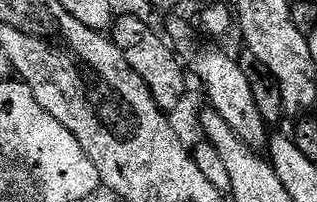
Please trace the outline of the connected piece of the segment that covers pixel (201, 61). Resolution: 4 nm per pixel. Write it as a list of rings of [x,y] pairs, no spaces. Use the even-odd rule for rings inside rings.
[[[200,49],[191,57],[188,69],[202,83],[211,102],[209,103],[211,110],[218,112],[245,144],[257,151],[265,148],[269,142],[270,131],[260,115],[260,109],[257,108],[252,87],[248,85],[241,62],[218,49]]]

